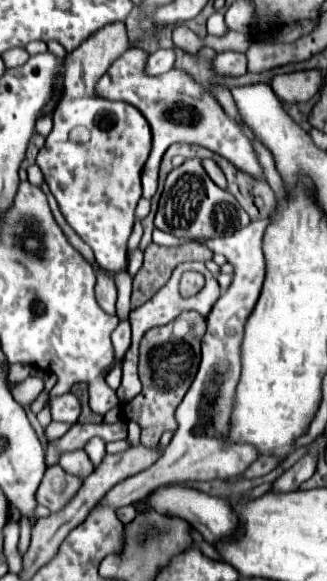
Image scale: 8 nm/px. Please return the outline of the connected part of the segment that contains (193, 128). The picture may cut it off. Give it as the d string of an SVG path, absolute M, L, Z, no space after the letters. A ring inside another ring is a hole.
M128 49L120 59L112 63L106 75L96 83L94 91L98 97L108 101L126 101L140 109L140 113L146 117L146 121L152 127L152 153L150 159L142 171L142 197L150 199L156 193L158 185L158 165L164 155L164 151L172 143L194 143L200 147L206 147L222 157L226 157L230 163L240 167L242 171L248 171L256 177L264 177L262 169L256 161L254 149L250 139L244 135L244 131L224 113L224 109L218 105L218 101L202 91L202 87L188 75L178 69L172 69L164 75L150 77L144 75L144 63L148 55L142 49Z

